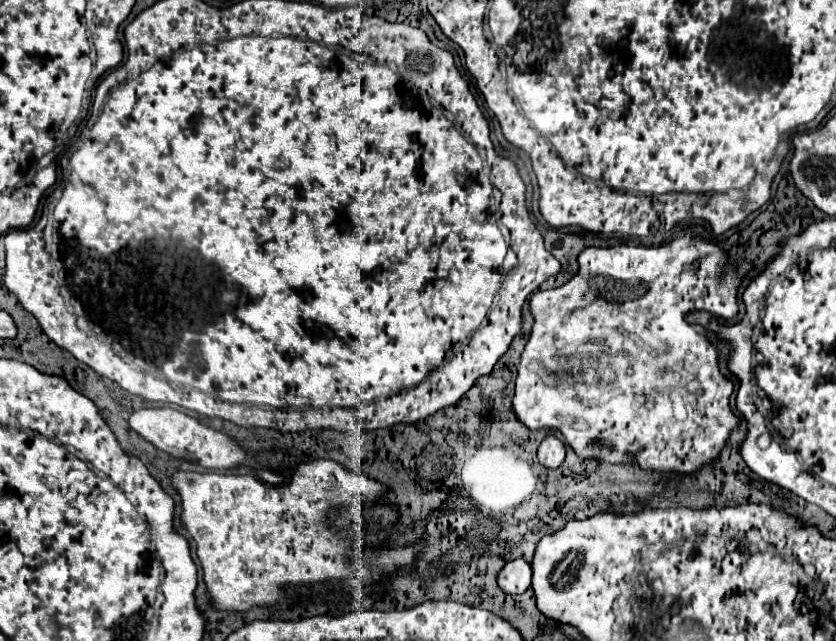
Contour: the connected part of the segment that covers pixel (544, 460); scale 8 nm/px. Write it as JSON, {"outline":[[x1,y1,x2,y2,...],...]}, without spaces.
{"outline":[[556,437,544,439,538,447,538,461,546,469,558,469,564,463,564,457,566,457,566,447]]}

